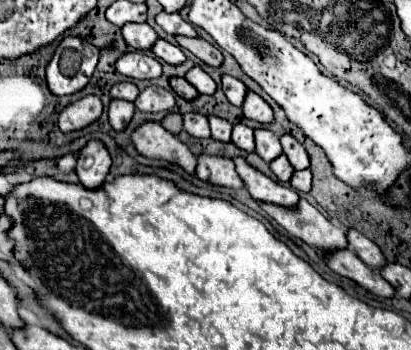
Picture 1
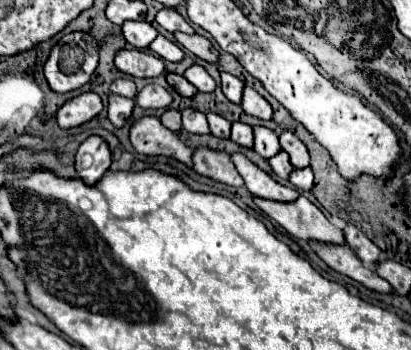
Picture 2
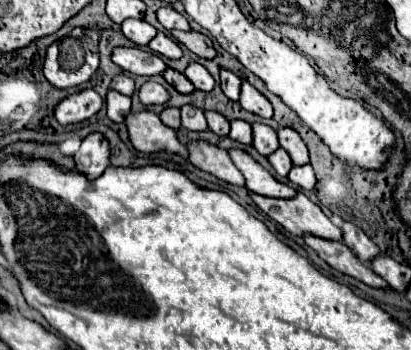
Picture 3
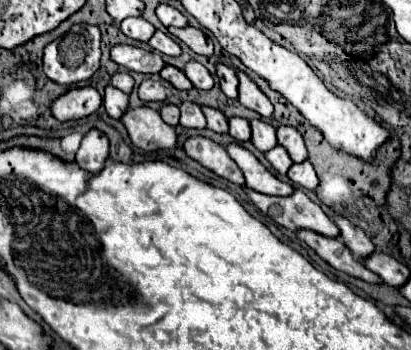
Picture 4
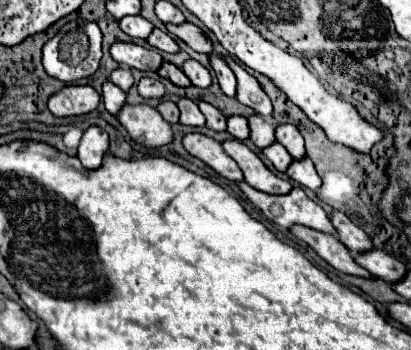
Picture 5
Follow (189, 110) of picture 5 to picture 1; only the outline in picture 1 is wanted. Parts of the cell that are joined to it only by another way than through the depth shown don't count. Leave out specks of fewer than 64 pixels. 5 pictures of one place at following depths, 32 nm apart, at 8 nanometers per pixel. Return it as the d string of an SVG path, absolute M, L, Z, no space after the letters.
M184 114L184 130L194 138L210 138L208 120L202 114Z

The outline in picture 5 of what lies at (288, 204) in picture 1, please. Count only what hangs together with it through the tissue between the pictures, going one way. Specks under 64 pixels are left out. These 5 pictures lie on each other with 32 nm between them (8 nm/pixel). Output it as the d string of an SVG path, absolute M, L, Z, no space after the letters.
M228 140L222 146L236 160L240 170L244 172L244 180L252 188L256 188L260 192L266 192L266 194L288 194L292 190L290 182L274 176L262 164L262 160L248 146L244 146L240 140Z

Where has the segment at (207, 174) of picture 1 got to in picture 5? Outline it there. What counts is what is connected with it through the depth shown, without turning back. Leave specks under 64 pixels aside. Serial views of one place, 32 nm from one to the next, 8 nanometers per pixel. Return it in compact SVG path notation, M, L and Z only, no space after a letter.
M186 134L184 136L184 148L194 158L202 160L206 166L210 166L216 174L232 180L242 182L242 170L238 164L224 152L222 144L204 136L204 134Z

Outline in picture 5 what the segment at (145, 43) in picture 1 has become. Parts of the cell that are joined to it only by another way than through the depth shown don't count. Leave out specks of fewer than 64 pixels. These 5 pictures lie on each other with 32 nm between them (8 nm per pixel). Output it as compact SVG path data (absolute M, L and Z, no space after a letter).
M126 16L120 20L120 28L122 32L126 32L128 36L132 38L140 38L140 40L146 40L150 36L150 32L154 30L152 22L148 22L146 18L142 16Z

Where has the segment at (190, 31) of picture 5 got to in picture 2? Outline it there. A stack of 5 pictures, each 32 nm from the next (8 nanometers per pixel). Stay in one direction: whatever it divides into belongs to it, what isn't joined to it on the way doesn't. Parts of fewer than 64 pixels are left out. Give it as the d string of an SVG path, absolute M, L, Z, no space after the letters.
M176 32L174 38L176 38L176 42L178 42L182 48L186 48L188 52L192 52L194 56L198 56L198 58L210 62L210 64L218 64L220 52L218 52L218 50L210 44L210 40L206 40L204 36L198 36L198 34L188 36L188 34Z

